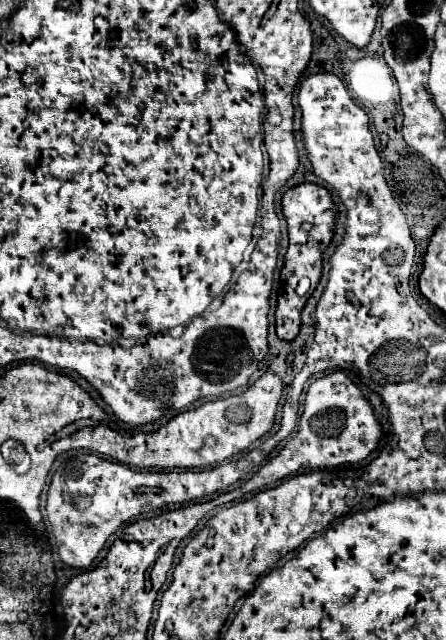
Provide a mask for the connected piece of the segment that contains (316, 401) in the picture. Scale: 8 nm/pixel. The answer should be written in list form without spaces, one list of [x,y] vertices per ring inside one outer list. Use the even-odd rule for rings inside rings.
[[[340,371],[316,379],[304,401],[304,413],[298,421],[296,435],[280,449],[280,453],[258,469],[248,481],[248,493],[260,491],[268,483],[276,483],[302,467],[336,467],[342,463],[358,463],[374,451],[380,439],[380,425],[362,391]]]

